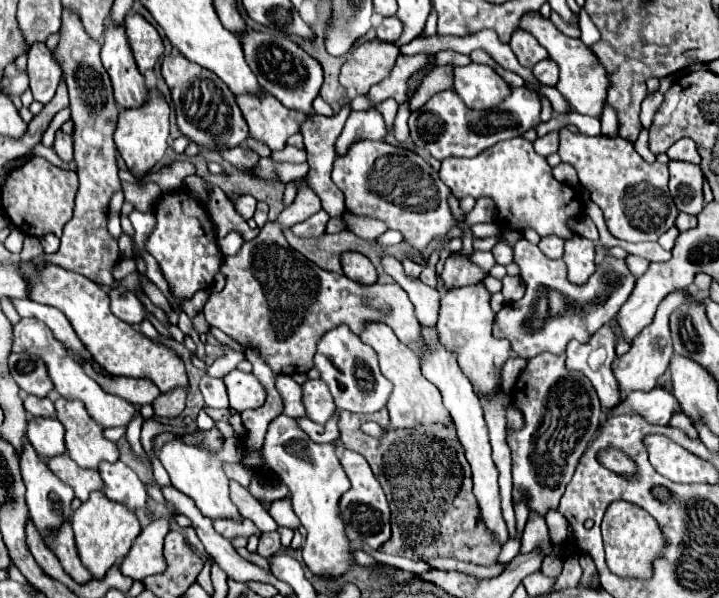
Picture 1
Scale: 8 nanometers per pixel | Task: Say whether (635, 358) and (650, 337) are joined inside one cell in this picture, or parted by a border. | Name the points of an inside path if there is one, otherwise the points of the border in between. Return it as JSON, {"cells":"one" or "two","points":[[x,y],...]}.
{"cells":"one","points":[[644,348]]}

